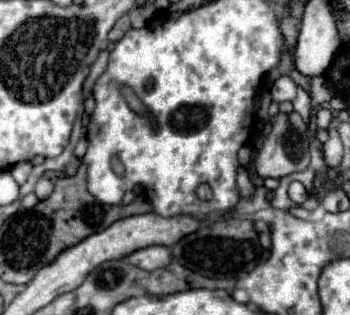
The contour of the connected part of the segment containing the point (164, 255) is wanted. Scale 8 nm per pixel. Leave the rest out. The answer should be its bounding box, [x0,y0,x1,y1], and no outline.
[125,245,171,271]

